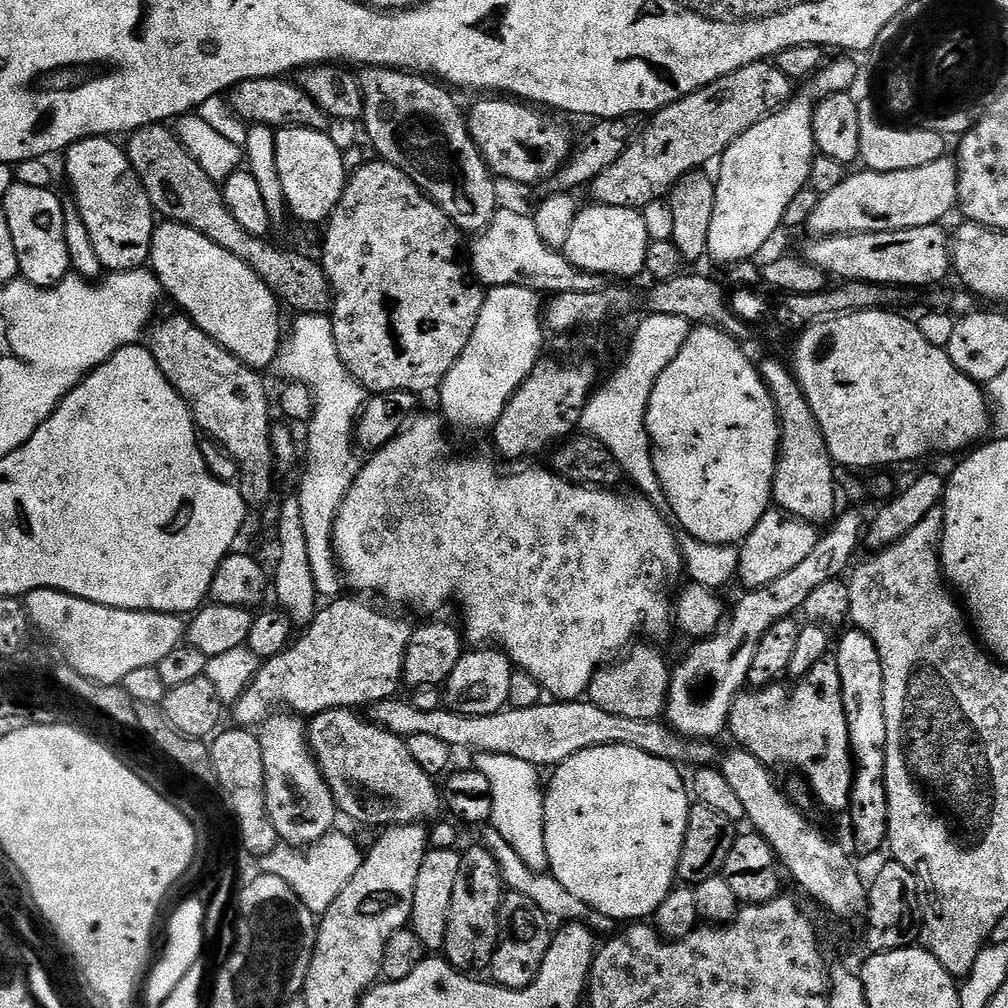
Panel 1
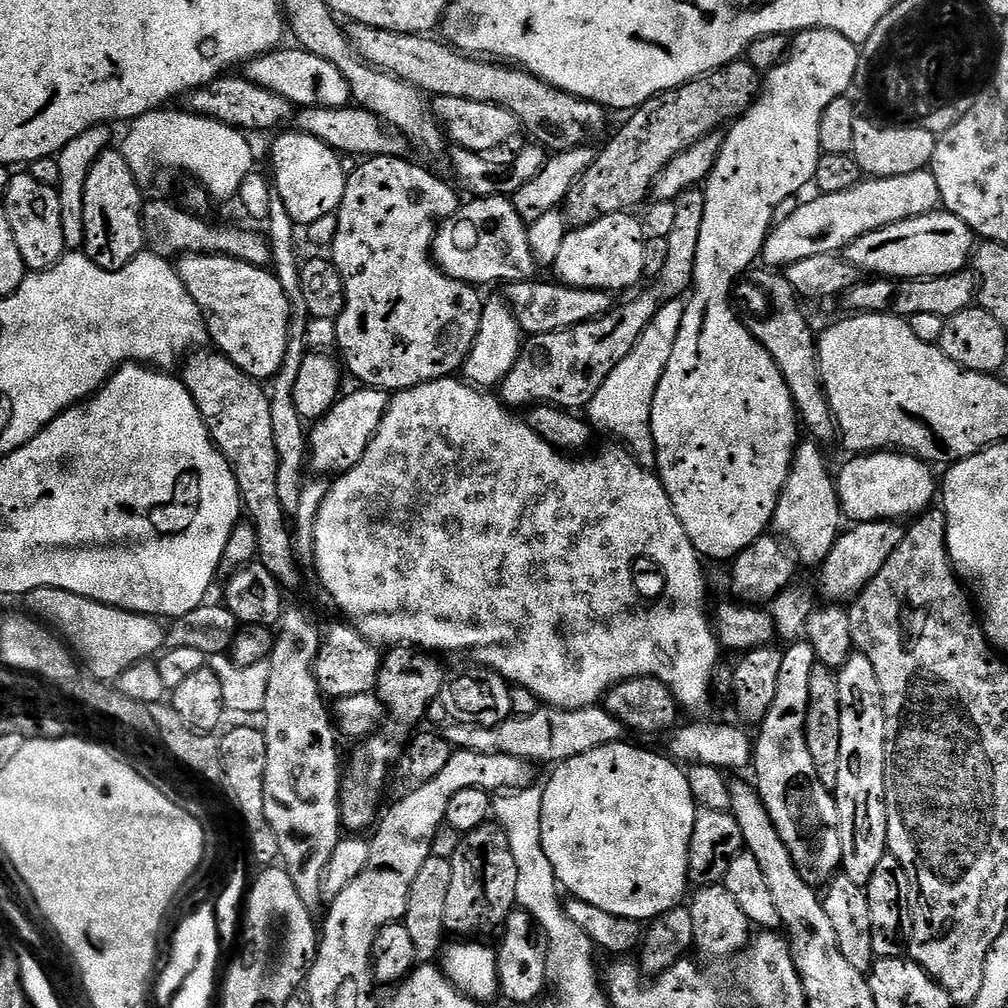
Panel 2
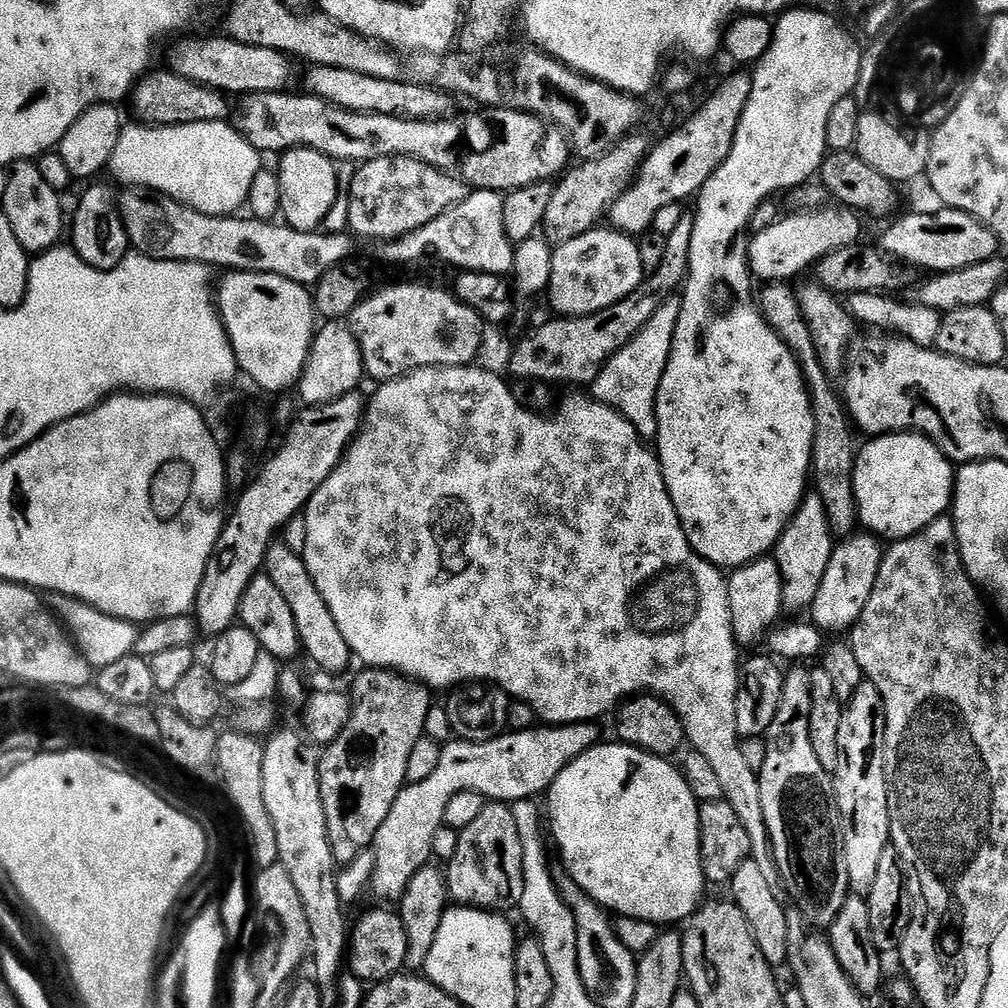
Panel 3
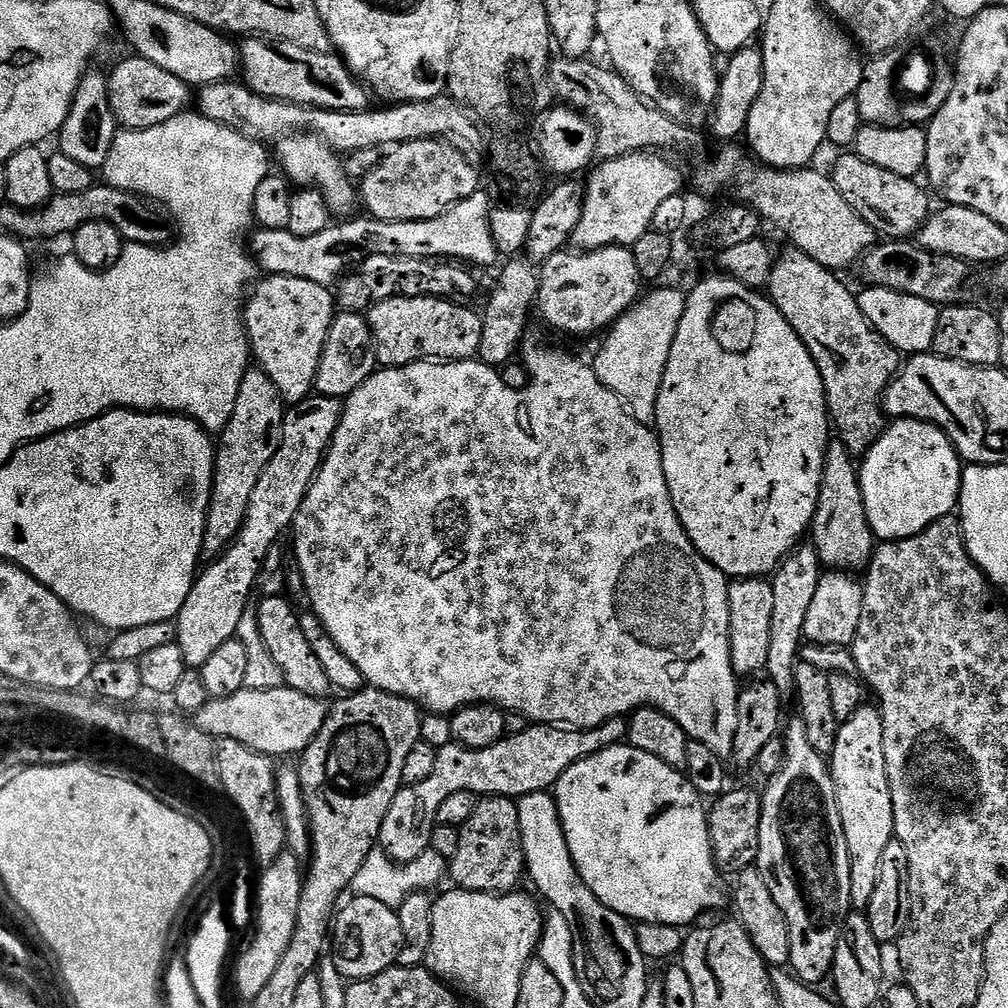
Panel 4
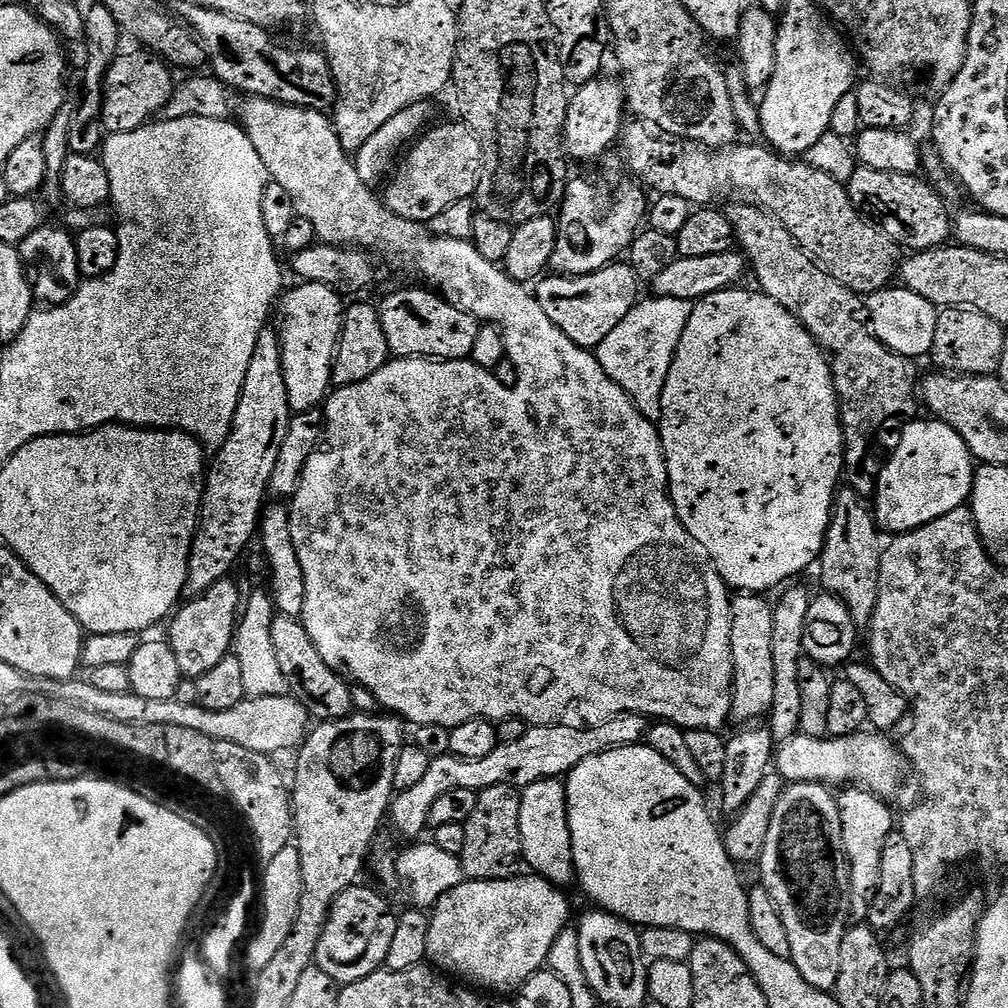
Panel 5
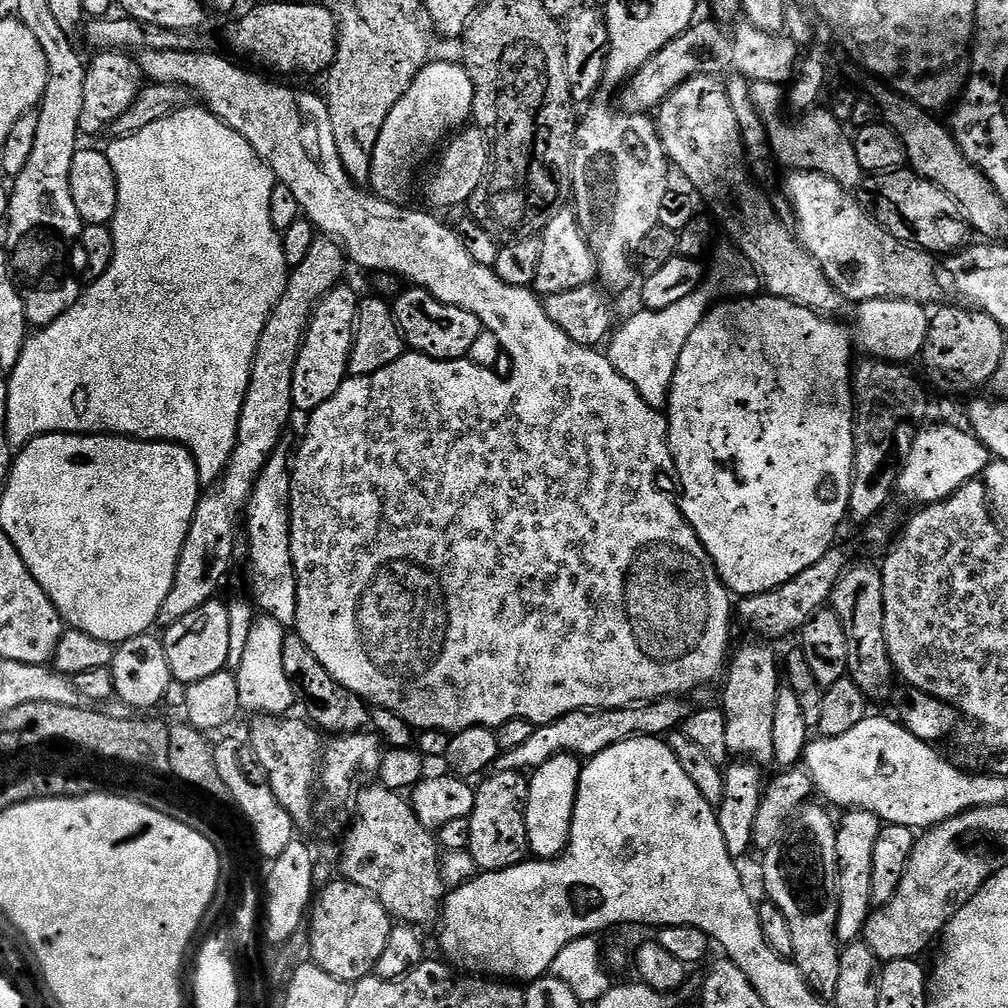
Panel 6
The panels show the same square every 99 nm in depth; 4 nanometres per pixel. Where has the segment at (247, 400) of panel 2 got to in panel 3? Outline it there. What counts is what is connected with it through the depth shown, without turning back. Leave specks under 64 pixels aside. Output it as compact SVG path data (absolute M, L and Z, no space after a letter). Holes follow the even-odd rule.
M273 542L268 548L262 572L270 578L270 582L274 582L274 586L278 586L294 614L303 655L308 655L322 671L332 676L346 671L354 664L350 646L346 646L346 637L342 635L342 630L338 630L338 622L334 622L330 606L326 606L322 594L318 594L318 586L314 586L314 578L310 578L310 570L306 570L304 557L294 554L294 550L282 542Z

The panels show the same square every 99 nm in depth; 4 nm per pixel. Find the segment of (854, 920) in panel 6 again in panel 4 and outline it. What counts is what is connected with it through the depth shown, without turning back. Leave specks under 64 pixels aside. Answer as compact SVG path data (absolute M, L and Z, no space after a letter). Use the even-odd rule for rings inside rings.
M861 706L850 719L843 721L836 732L834 750L830 757L830 771L834 790L838 798L838 814L842 814L842 826L846 834L846 846L850 850L852 869L850 870L850 898L853 909L867 909L870 898L874 898L874 888L878 886L878 865L882 854L896 834L894 826L894 802L890 798L890 782L886 774L886 750L884 749L884 718L879 707Z

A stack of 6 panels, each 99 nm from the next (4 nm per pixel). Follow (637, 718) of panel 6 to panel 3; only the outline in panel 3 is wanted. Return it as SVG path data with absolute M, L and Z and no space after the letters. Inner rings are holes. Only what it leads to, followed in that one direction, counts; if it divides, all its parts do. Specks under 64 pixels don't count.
M596 722L557 724L537 726L525 732L505 731L503 736L495 736L493 740L486 742L470 742L455 738L449 740L443 745L442 758L438 761L438 767L431 772L430 778L413 784L405 783L398 798L394 798L394 806L390 806L390 814L386 814L386 822L378 826L378 834L370 849L376 867L370 881L371 895L376 895L380 899L377 901L380 902L388 902L384 900L398 902L404 897L406 886L410 886L410 878L414 878L414 874L418 874L418 870L422 870L433 859L434 830L443 825L446 806L450 806L450 798L454 798L454 794L477 792L488 802L515 802L543 797L558 778L558 774L562 774L562 770L566 770L566 766L570 766L574 758L601 743L600 726Z

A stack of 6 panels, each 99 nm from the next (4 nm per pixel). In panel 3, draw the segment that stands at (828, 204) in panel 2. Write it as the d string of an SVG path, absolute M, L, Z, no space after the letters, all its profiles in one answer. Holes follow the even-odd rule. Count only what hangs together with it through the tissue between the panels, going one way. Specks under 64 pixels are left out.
M820 206L815 210L800 210L793 216L786 215L779 218L772 225L766 227L761 233L755 234L748 242L748 271L760 282L792 282L795 276L800 276L804 271L811 269L822 257L843 248L853 247L860 236L861 217L855 211L843 206Z

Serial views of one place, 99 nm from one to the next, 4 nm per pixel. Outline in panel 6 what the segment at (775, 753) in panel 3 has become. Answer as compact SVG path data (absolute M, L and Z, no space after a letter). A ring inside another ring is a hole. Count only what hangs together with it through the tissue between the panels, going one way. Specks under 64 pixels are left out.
M809 802L789 819L781 837L767 849L764 860L764 888L768 891L767 899L786 914L786 922L790 926L790 934L794 937L794 950L791 959L802 974L802 978L810 986L810 990L818 999L825 1002L835 1001L838 990L838 966L840 965L841 945L836 938L838 922L838 906L840 890L838 877L838 846L836 845L837 821L827 812L827 807L819 808L815 802Z

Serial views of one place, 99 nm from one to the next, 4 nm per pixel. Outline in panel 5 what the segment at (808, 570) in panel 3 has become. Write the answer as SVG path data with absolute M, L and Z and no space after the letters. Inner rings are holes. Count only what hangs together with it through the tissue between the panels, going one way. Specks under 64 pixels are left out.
M796 586L785 587L779 593L780 601L775 601L772 610L774 638L770 638L770 647L774 654L774 702L772 711L766 717L766 727L771 730L772 739L777 745L797 736L802 722L802 693L798 686L798 662L805 659L806 614L810 610L812 596L804 588L792 587Z

